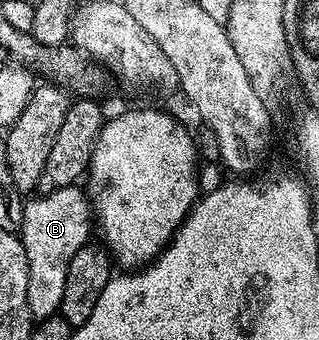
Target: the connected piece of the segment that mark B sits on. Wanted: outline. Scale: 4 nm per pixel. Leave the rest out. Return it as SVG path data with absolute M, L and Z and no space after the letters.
M69 185L51 193L35 196L22 207L20 236L28 259L28 307L34 319L53 317L62 308L64 279L68 279L68 263L72 255L91 240L92 201L81 193L78 185Z

